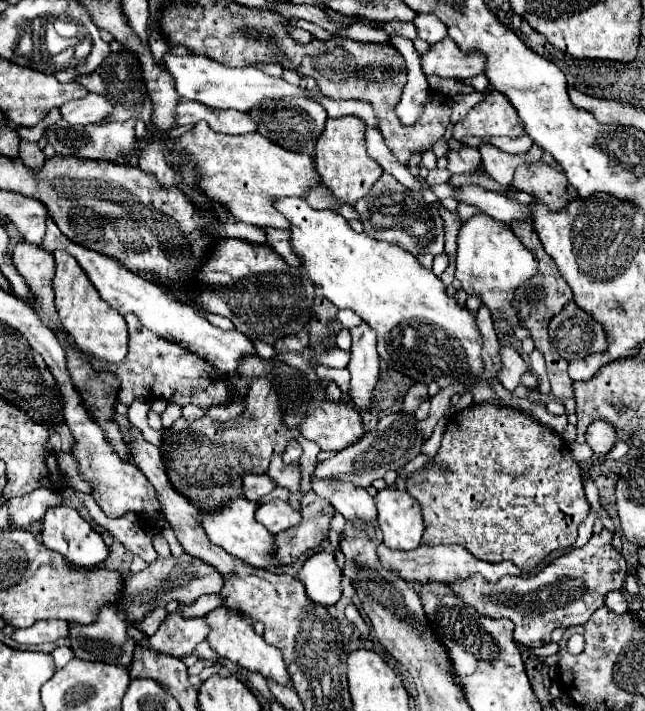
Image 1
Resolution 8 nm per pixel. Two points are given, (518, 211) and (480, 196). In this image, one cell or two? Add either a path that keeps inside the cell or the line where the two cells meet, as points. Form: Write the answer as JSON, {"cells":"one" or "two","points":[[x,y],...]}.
{"cells":"one","points":[[499,203]]}

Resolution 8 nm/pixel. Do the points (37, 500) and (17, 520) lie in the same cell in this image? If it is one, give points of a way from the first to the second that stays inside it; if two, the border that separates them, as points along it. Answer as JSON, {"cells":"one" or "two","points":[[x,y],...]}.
{"cells":"one","points":[[28,511]]}

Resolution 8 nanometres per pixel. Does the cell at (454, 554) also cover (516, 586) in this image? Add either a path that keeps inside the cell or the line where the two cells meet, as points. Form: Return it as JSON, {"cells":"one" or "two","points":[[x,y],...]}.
{"cells":"two","points":[[459,579],[467,579],[471,574],[480,573],[488,581],[496,583],[502,577],[520,576],[524,573]]}

